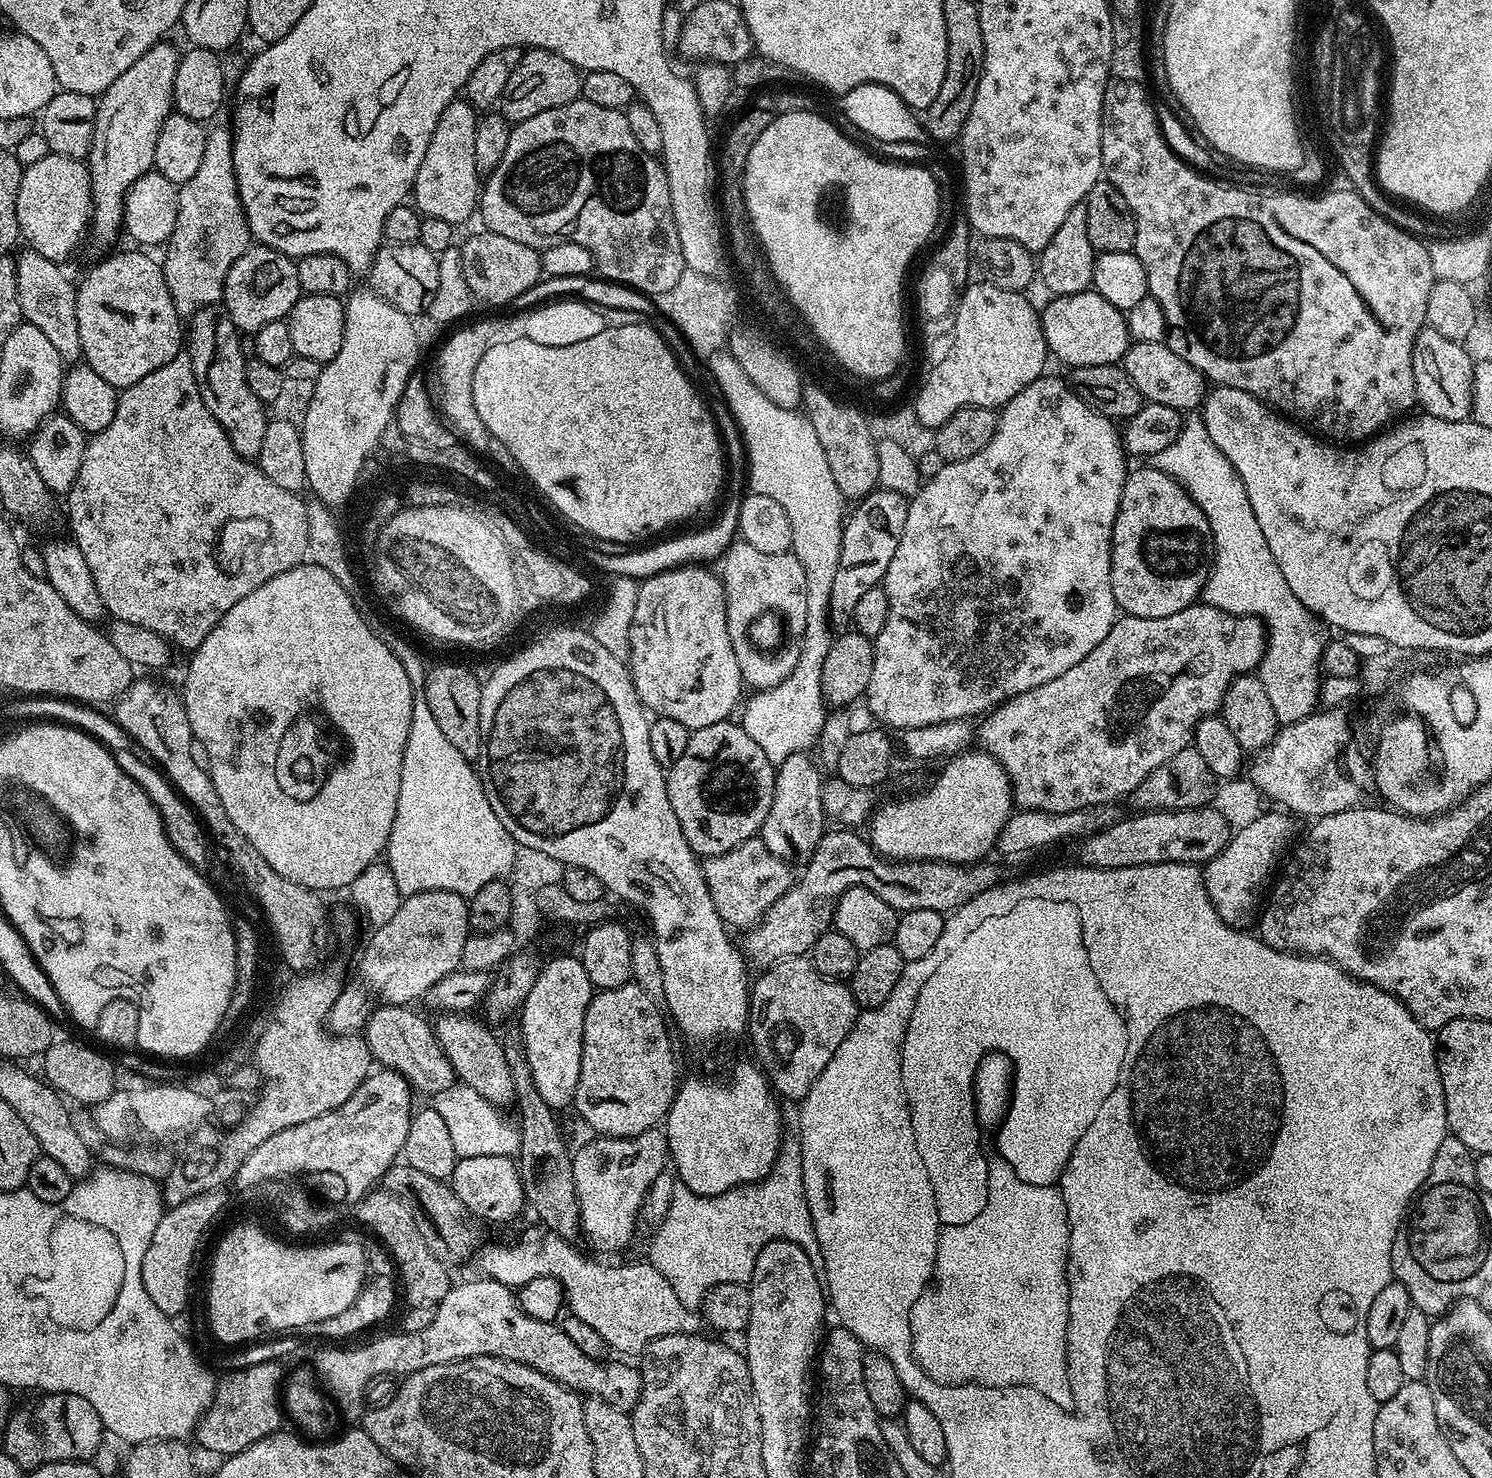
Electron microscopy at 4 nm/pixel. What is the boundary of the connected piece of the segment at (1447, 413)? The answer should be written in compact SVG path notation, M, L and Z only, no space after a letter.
M1421 328L1412 351L1412 369L1416 383L1416 399L1427 415L1442 418L1446 422L1458 422L1472 415L1472 391L1474 390L1474 364L1464 356L1458 344L1448 343L1436 333Z

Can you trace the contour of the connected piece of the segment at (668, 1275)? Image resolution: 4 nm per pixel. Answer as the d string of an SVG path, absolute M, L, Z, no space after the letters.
M788 1134L780 1141L780 1149L778 1150L778 1158L774 1162L772 1171L764 1177L763 1180L754 1184L741 1184L737 1187L726 1190L717 1196L699 1196L694 1194L688 1188L676 1186L672 1192L672 1197L668 1200L668 1209L664 1212L664 1221L660 1224L660 1229L656 1232L656 1237L652 1240L652 1245L648 1248L647 1263L654 1266L654 1270L658 1270L658 1274L662 1274L662 1278L666 1278L666 1282L670 1282L670 1286L674 1286L674 1294L678 1294L678 1298L682 1298L682 1302L687 1308L693 1310L699 1309L704 1303L704 1295L712 1291L714 1286L719 1284L746 1284L751 1285L752 1275L754 1274L754 1262L758 1262L758 1254L772 1240L795 1240L802 1246L802 1250L806 1250L806 1254L810 1258L812 1265L817 1270L823 1269L824 1259L820 1253L818 1246L818 1238L814 1234L814 1222L810 1218L810 1206L806 1206L806 1190L802 1186L802 1146L799 1139L795 1135Z

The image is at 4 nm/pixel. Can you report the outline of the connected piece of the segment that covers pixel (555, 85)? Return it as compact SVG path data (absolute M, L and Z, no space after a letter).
M529 48L521 55L514 74L510 74L510 82L498 101L498 112L505 120L517 125L526 118L534 118L534 114L542 114L542 110L554 110L558 106L566 106L581 99L581 96L580 69L566 62L562 54L554 54L545 48Z

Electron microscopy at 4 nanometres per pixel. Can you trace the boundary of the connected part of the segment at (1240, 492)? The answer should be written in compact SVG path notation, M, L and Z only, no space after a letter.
M1188 414L1183 417L1183 427L1180 429L1178 438L1166 446L1154 457L1154 467L1162 470L1170 478L1174 478L1183 488L1188 491L1188 496L1200 507L1202 514L1206 516L1206 522L1212 531L1212 566L1207 569L1208 581L1204 584L1202 593L1203 603L1214 606L1223 612L1229 612L1235 616L1251 616L1252 592L1268 592L1274 582L1282 581L1282 570L1278 570L1278 562L1274 562L1274 554L1270 554L1270 546L1266 546L1266 534L1258 526L1254 518L1254 510L1250 510L1250 498L1246 498L1246 490L1242 486L1242 478L1230 466L1230 462L1210 442L1210 434L1206 434L1206 426L1203 419L1196 414Z

